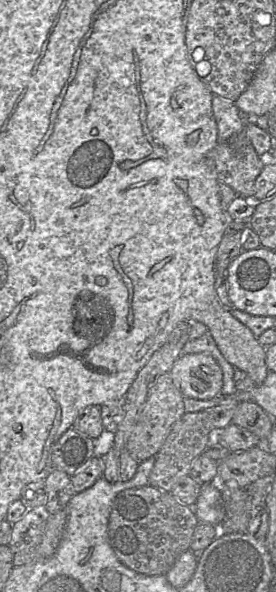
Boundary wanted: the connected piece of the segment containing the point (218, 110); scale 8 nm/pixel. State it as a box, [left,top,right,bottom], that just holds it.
[212,95,245,143]

